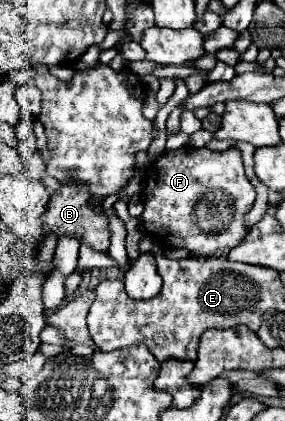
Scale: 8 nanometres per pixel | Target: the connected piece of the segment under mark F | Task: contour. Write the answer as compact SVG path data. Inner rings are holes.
M182 147L176 151L164 153L160 159L152 161L146 167L146 185L144 185L144 213L142 227L154 243L164 247L184 247L200 257L210 257L216 249L230 249L244 241L244 215L252 209L256 191L248 181L242 165L240 151L210 151L210 149L192 149Z

